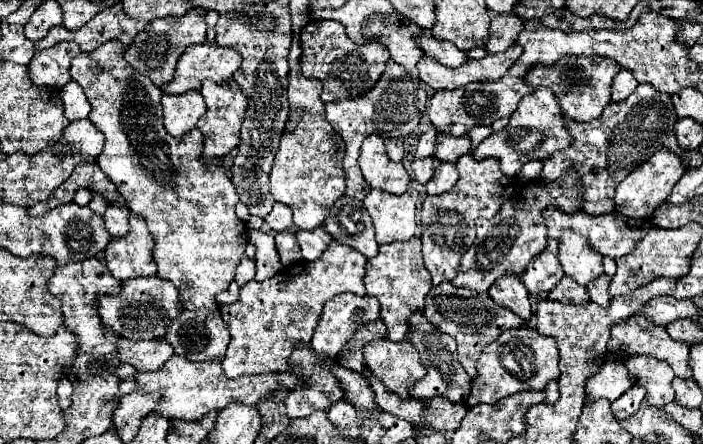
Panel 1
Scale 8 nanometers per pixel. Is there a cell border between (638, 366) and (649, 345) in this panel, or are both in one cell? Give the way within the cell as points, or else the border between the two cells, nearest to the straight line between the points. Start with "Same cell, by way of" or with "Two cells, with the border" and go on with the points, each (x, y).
Two cells, with the border (623, 359), (638, 356), (649, 356), (655, 359), (660, 359), (661, 361), (667, 362), (673, 368), (674, 376)

